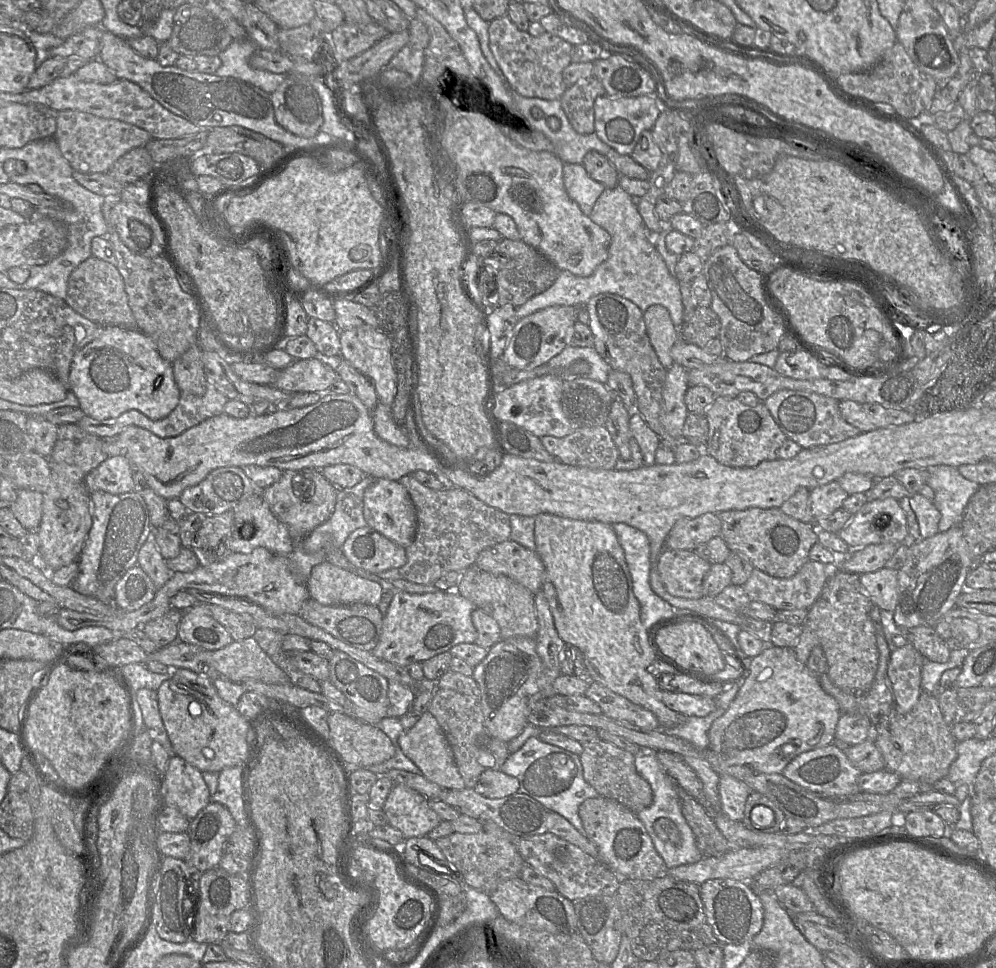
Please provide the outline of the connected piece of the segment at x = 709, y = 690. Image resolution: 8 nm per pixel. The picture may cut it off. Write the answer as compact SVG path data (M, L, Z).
M662 672L655 676L655 678L661 691L717 698L725 690L719 683L707 684L679 673L668 674Z

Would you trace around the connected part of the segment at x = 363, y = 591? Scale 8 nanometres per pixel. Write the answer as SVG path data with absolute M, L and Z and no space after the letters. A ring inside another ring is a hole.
M328 562L312 568L307 588L310 598L325 606L363 603L377 606L382 597L378 582L357 576Z

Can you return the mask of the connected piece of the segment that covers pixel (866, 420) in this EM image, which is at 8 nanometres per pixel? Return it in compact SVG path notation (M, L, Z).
M843 400L839 401L839 409L842 417L860 432L907 424L916 420L913 413L902 409L886 408L878 403Z

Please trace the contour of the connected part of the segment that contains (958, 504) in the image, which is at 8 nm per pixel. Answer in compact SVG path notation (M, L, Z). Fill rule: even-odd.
M931 466L926 470L926 484L934 490L933 502L941 513L938 529L946 532L959 525L970 498L980 485L964 478L953 466Z

